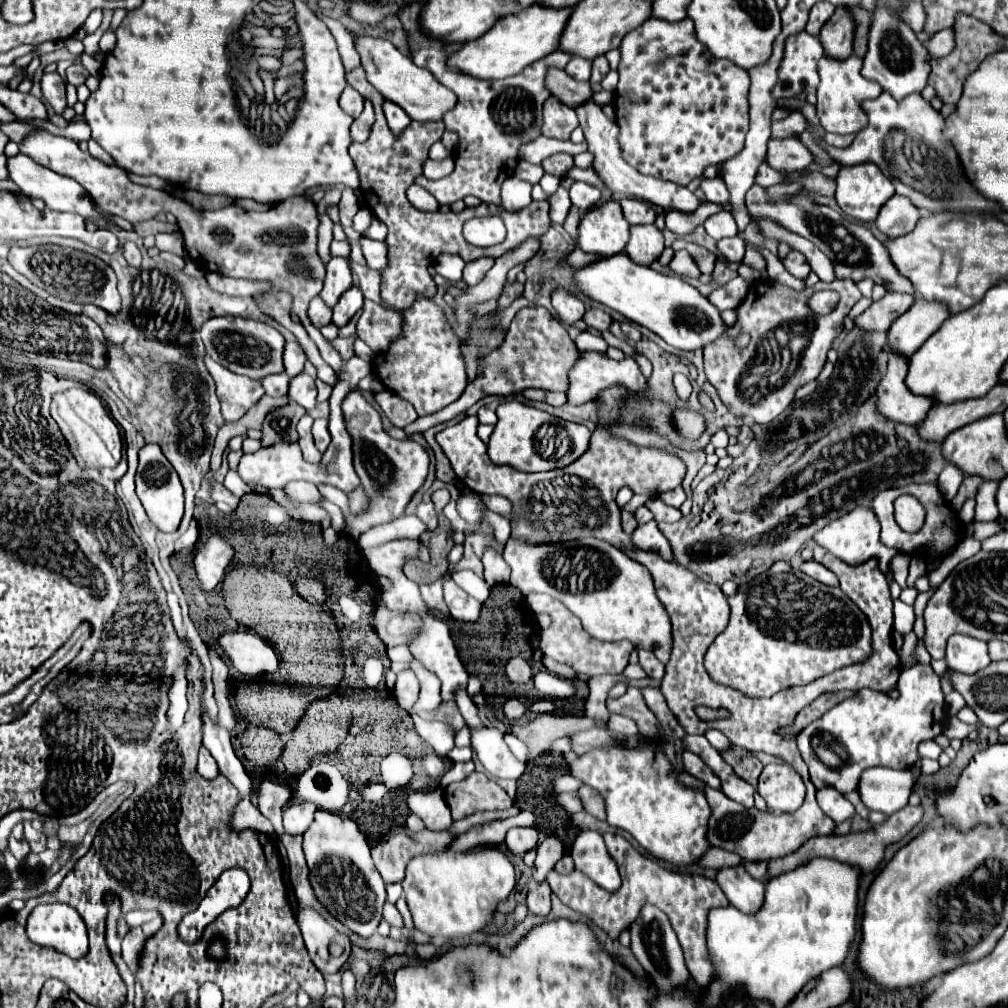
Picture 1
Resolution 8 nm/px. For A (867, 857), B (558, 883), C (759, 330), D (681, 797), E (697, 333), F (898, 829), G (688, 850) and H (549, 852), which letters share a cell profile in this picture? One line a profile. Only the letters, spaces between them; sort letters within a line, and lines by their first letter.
A F
B
C
D G
E
H

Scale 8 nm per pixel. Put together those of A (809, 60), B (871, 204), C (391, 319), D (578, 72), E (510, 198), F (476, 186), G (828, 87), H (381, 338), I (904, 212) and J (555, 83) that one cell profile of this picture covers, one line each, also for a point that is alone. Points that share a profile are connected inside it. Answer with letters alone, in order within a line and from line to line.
A
B
C H
D
E
F
G
I
J

